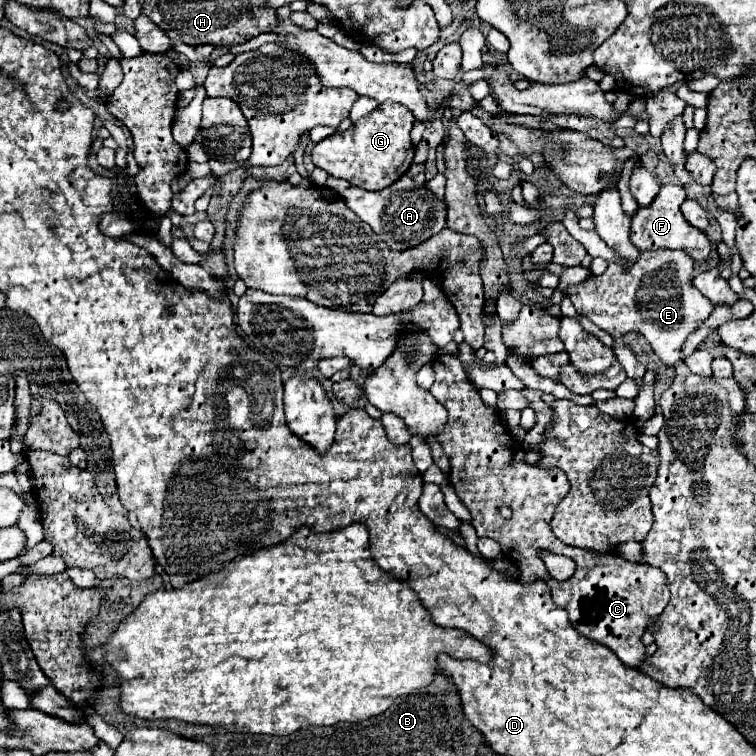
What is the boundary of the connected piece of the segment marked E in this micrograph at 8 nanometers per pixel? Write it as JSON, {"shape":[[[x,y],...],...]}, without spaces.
{"shape":[[[579,228],[577,240],[585,244],[589,254],[597,254],[607,258],[609,266],[601,276],[593,276],[583,284],[567,288],[565,294],[571,296],[575,310],[597,324],[601,330],[609,332],[615,343],[613,350],[618,362],[625,370],[628,378],[642,378],[647,371],[647,366],[640,363],[631,348],[624,344],[622,337],[627,332],[637,332],[647,338],[657,358],[669,368],[675,370],[675,364],[681,362],[681,348],[689,334],[699,328],[713,312],[713,304],[693,286],[695,262],[687,252],[681,250],[639,250],[639,260],[627,264],[615,250],[607,248],[605,242],[599,238],[597,232],[585,232]]]}

